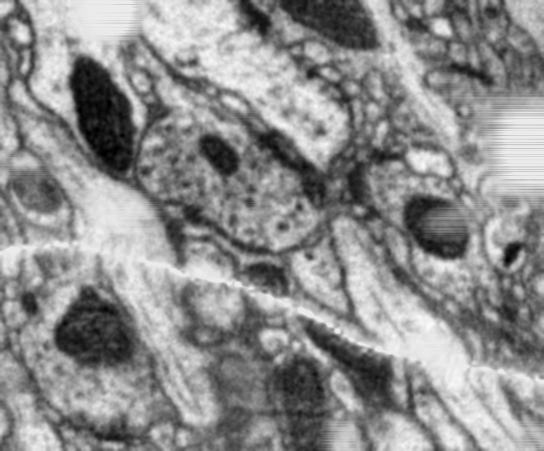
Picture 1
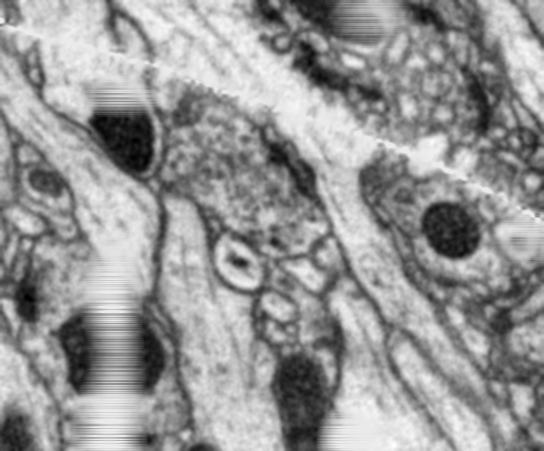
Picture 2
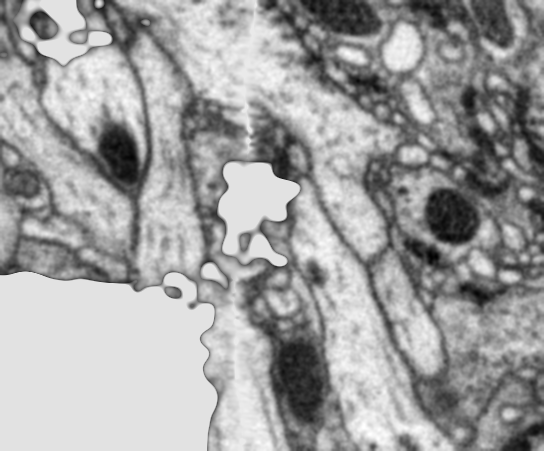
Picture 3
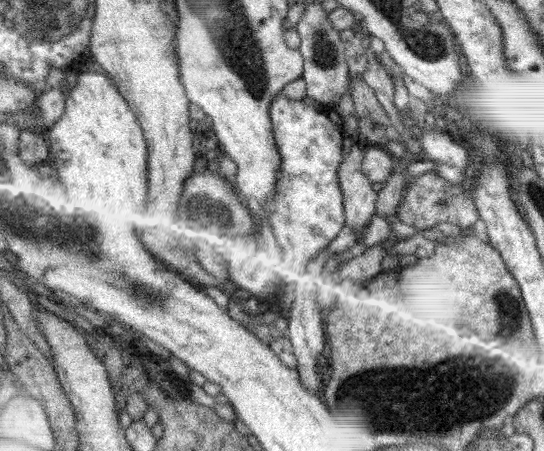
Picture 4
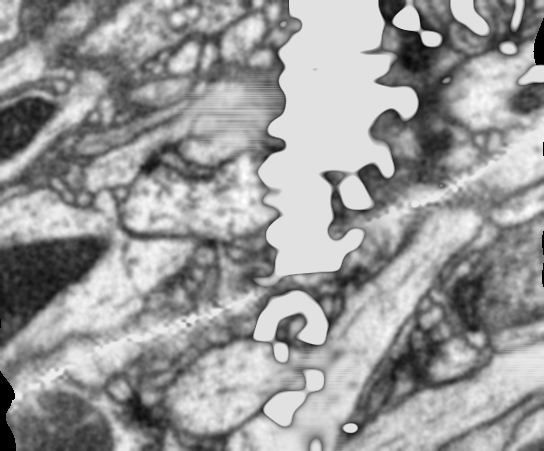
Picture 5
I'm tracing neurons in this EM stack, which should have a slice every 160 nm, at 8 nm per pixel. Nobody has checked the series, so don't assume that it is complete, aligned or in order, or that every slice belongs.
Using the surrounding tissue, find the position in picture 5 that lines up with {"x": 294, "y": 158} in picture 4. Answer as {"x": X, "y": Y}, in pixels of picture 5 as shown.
{"x": 195, "y": 200}

